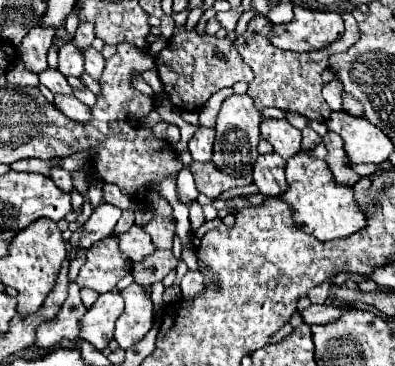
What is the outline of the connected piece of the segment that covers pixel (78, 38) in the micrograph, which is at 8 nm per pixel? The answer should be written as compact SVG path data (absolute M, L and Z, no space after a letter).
M84 21L84 23L78 25L72 43L82 51L82 49L86 49L86 47L92 45L94 37L96 37L96 35L94 35L94 23L86 23L86 21Z

